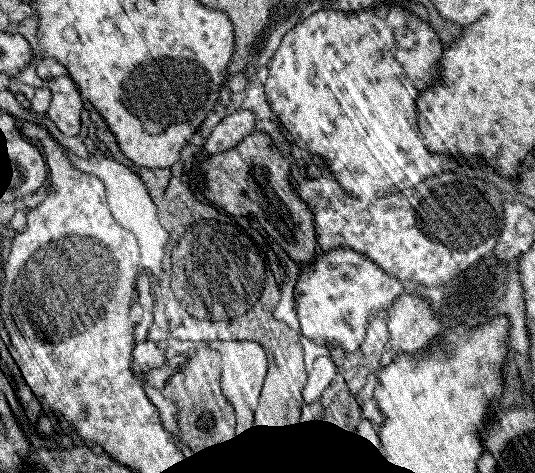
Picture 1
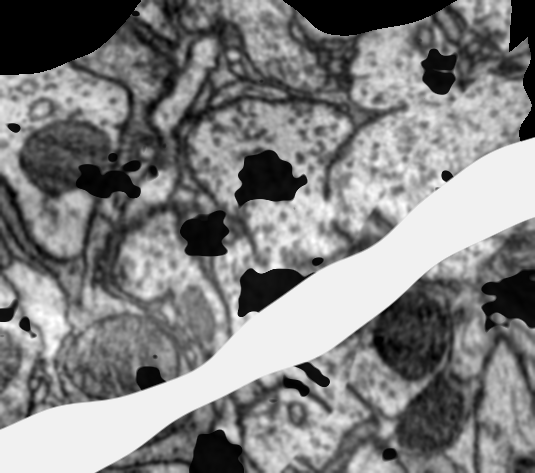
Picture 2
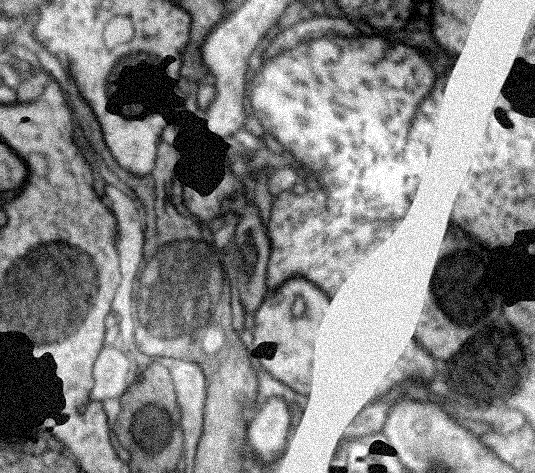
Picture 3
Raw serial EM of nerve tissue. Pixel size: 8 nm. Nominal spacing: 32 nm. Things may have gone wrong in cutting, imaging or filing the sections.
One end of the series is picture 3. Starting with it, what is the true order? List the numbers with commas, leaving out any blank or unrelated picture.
3, 2, 1

